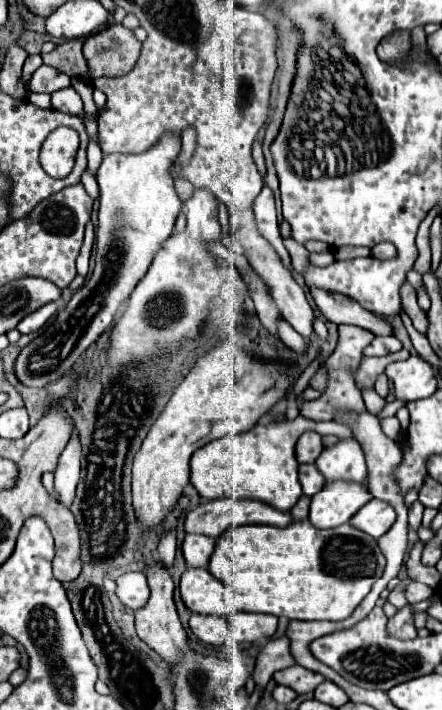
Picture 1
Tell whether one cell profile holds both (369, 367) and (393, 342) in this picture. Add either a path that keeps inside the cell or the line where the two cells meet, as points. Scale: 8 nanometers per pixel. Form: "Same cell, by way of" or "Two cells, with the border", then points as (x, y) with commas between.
Two cells, with the border (364, 356), (384, 357), (385, 355), (389, 355), (389, 353), (400, 351), (403, 348)

